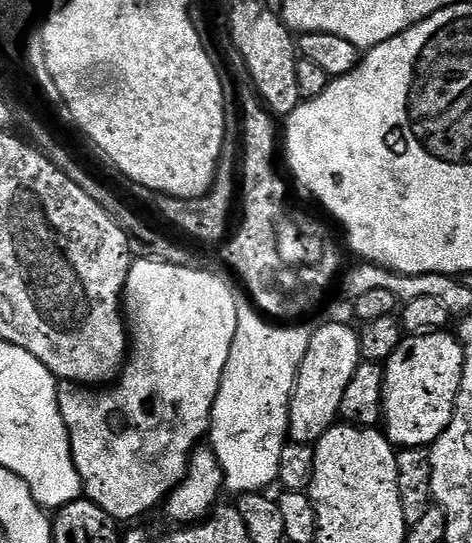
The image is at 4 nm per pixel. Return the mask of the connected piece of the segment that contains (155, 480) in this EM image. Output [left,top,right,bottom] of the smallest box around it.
[58,259,240,523]

